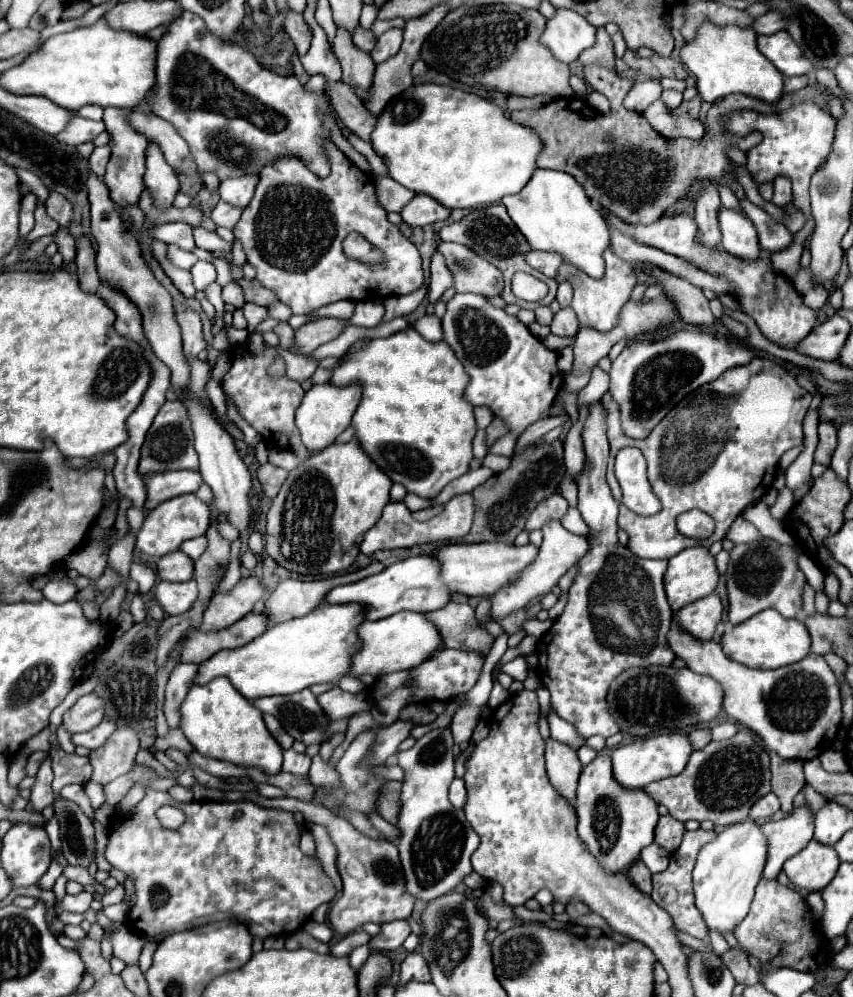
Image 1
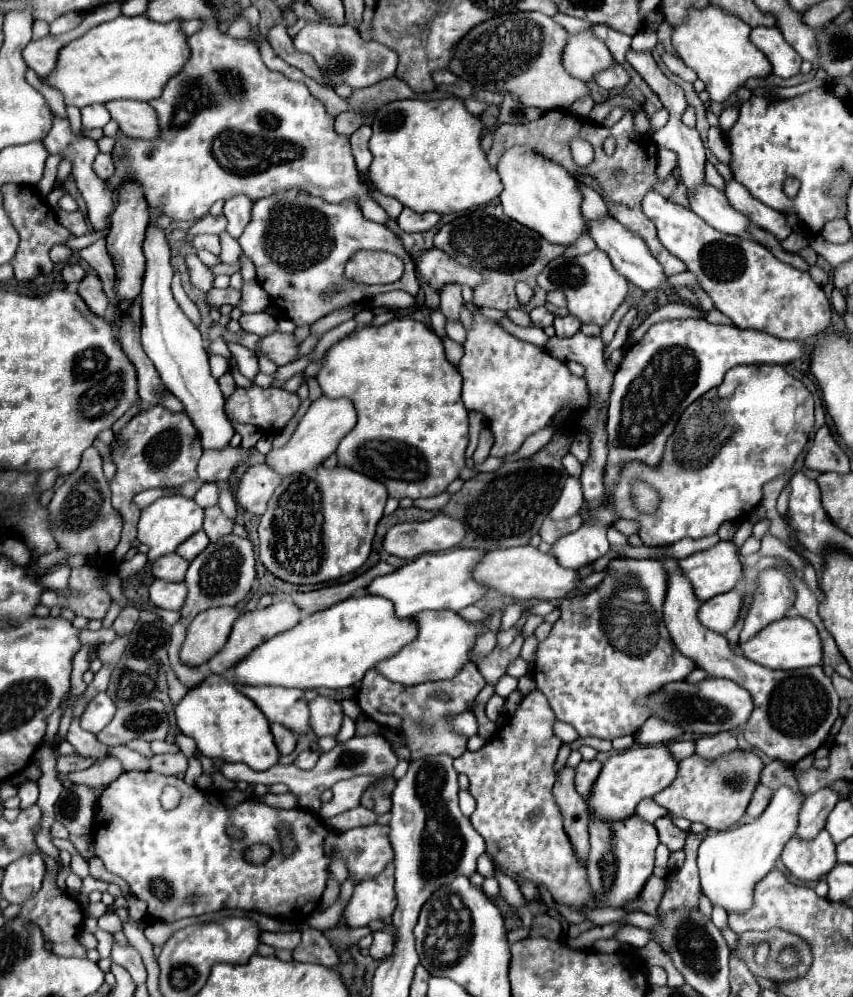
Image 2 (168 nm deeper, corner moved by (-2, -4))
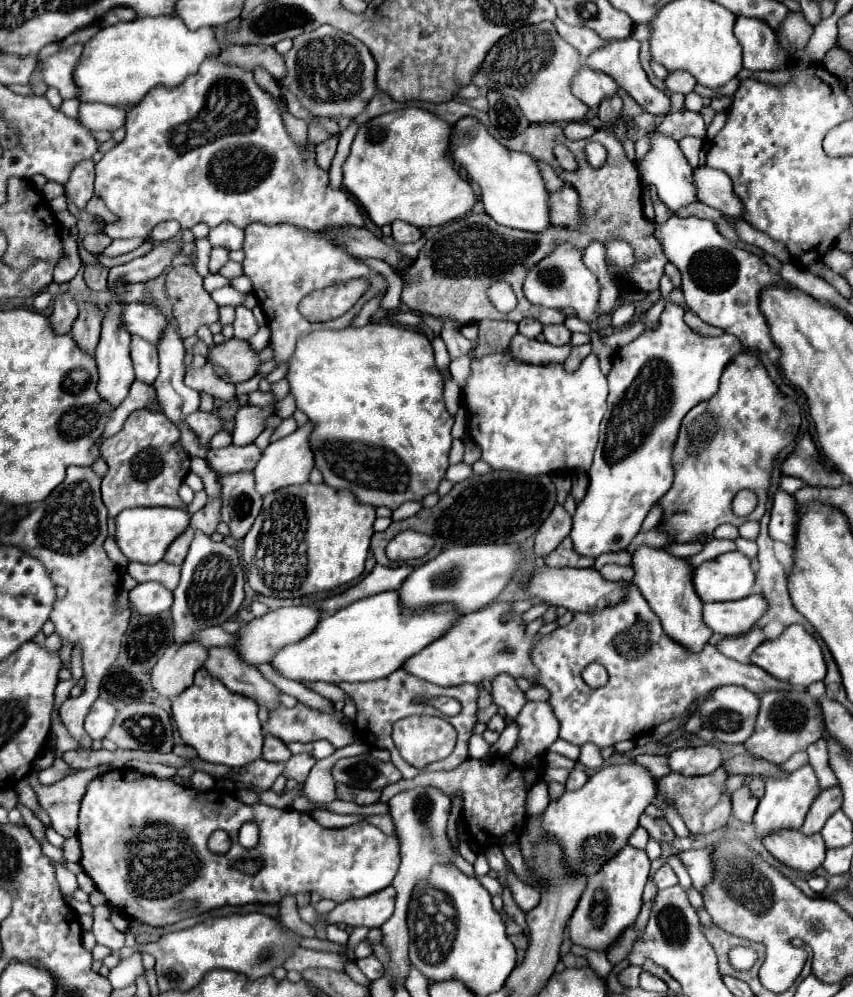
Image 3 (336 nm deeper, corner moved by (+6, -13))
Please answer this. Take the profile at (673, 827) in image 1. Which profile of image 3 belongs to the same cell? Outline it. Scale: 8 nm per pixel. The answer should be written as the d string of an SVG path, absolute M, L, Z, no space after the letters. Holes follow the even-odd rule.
M641 816L641 820L639 820L639 824L649 832L649 836L653 838L653 840L657 840L659 844L669 844L673 838L675 838L675 834L673 834L673 830L671 830L671 826L667 824L667 820L655 820L655 818L649 818L649 816Z

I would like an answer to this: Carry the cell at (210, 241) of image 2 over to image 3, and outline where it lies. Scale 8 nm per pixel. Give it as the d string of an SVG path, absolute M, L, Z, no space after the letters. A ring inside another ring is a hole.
M211 248L211 260L209 260L209 270L215 274L225 262L229 260L225 248Z

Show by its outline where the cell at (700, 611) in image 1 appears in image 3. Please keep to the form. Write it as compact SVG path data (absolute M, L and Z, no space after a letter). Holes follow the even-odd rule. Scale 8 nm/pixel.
M751 594L735 602L711 602L703 606L703 622L715 634L737 636L747 632L765 612L767 602L761 594Z

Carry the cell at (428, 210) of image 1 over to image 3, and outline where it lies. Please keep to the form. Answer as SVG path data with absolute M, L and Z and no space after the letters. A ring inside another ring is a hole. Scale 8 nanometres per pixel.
M397 220L393 224L393 238L395 238L395 242L417 242L421 238L421 230L417 226Z

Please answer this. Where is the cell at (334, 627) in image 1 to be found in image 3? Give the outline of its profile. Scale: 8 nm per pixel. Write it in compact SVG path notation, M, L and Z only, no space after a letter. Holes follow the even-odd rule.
M381 592L357 600L331 616L323 616L309 636L281 648L269 664L273 664L273 668L277 668L277 672L281 672L285 678L303 684L377 680L395 672L409 656L417 654L427 644L445 634L457 618L459 614L455 614L449 604L435 606L431 612L427 610L423 614L405 618L399 610L399 594Z

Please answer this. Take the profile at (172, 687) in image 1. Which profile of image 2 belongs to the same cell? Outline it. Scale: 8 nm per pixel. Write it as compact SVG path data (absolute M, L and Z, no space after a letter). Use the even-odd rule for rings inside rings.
M225 535L225 539L221 537L219 541L211 541L191 563L185 575L185 585L189 589L187 593L187 601L181 609L181 621L177 625L173 625L173 633L171 633L171 647L169 647L169 659L171 659L171 667L175 671L175 675L183 681L185 687L195 687L197 683L201 683L201 679L205 679L205 673L201 671L201 667L197 667L197 671L189 671L189 667L181 667L181 663L177 663L177 647L181 647L181 639L185 635L185 627L193 621L193 617L201 611L213 609L213 607L235 607L239 605L247 593L251 591L255 579L255 553L253 553L253 545L249 539L245 537L237 537L237 535Z

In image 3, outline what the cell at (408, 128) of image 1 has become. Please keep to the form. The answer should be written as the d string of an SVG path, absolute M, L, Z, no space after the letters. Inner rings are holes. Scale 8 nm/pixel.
M403 108L381 114L357 130L351 154L343 164L343 186L377 226L395 220L419 228L439 226L473 210L477 196L449 154L451 128L449 122L427 110Z

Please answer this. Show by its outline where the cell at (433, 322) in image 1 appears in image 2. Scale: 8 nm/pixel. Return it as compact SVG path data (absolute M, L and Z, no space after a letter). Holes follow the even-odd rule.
M445 337L445 339L443 339L443 345L445 345L447 361L449 361L453 367L457 367L457 365L459 365L459 361L461 361L461 357L463 357L463 347L461 347L459 343L455 343L455 341L451 341L449 337Z

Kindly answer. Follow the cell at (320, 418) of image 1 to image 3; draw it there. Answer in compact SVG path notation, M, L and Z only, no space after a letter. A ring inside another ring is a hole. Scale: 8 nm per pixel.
M307 422L305 426L297 428L293 434L277 440L277 442L271 442L261 460L257 462L255 470L253 470L253 476L255 476L255 484L257 484L257 490L261 496L267 496L269 492L275 492L283 486L291 486L291 484L305 484L309 482L309 474L313 470L313 450L309 450L309 436L313 434L313 422Z

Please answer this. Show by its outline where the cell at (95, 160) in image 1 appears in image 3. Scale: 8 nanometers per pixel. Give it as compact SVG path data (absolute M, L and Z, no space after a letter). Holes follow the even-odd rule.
M83 160L73 170L69 182L65 184L65 194L77 204L77 208L85 208L93 196L93 180L95 180L95 162Z

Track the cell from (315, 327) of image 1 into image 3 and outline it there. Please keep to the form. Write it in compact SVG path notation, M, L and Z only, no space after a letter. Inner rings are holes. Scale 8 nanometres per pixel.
M237 338L213 346L209 352L209 360L213 362L219 376L235 384L253 378L261 368L259 350L255 350L249 342Z

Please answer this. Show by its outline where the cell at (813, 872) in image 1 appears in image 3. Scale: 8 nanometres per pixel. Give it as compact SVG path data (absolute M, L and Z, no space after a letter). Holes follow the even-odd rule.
M799 830L773 832L763 840L769 854L791 870L813 874L825 858L827 846L819 834L803 836Z

